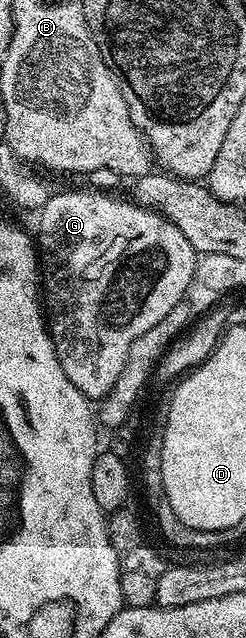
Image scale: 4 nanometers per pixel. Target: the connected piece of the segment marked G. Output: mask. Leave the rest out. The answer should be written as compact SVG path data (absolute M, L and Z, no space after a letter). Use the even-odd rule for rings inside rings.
M63 191L52 194L51 199L42 207L39 216L39 239L37 235L37 247L41 252L41 299L45 304L45 322L51 333L51 340L55 346L57 357L61 361L61 369L65 369L65 377L77 385L77 389L89 401L101 401L117 385L117 377L121 377L121 369L125 369L125 361L129 357L129 345L145 333L145 329L153 329L177 301L181 301L190 291L187 291L196 282L196 262L197 252L193 245L163 215L158 215L155 211L150 211L140 207L134 201L128 201L126 198L114 199L111 195L102 195L99 191Z

